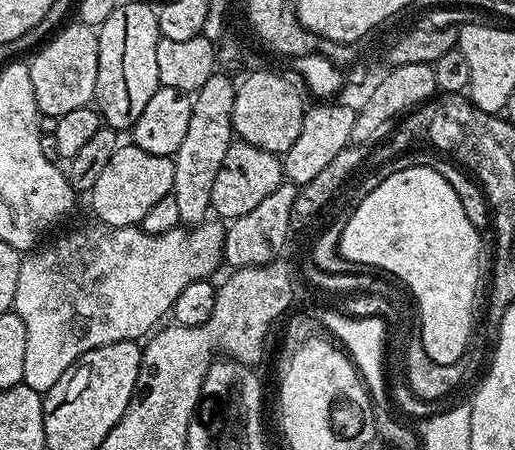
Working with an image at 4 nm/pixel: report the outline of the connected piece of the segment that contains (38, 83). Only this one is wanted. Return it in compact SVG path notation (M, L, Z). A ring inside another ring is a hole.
M69 24L59 27L28 60L32 94L36 94L36 106L43 116L63 116L87 107L94 98L98 73L97 31L86 24Z

